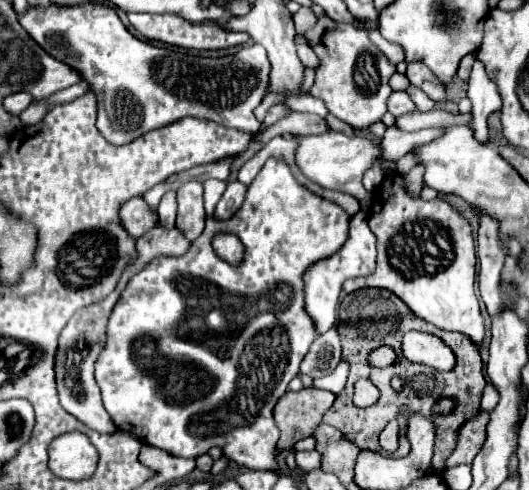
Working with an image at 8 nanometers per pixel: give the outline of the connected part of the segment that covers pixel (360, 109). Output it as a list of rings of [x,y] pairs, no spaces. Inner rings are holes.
[[[323,16],[315,24],[315,28],[305,34],[305,38],[321,60],[309,94],[321,98],[333,116],[347,122],[355,130],[379,122],[387,112],[387,100],[391,94],[389,78],[391,74],[395,74],[395,66],[369,42],[367,32],[357,30],[351,24],[333,22],[329,16]]]

